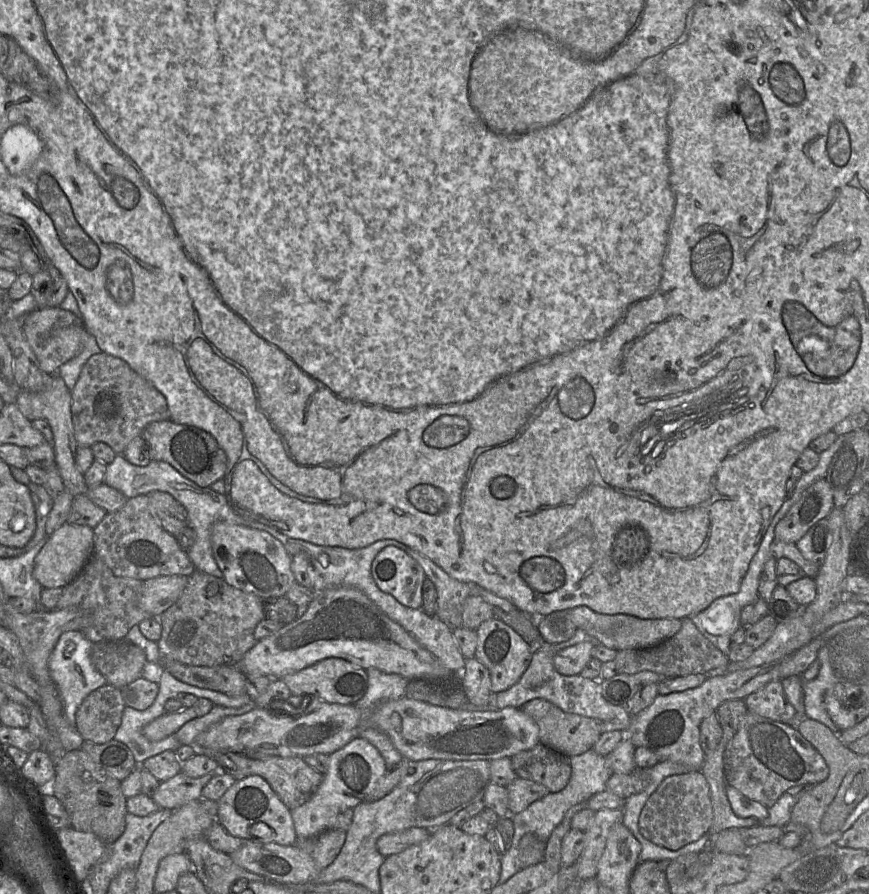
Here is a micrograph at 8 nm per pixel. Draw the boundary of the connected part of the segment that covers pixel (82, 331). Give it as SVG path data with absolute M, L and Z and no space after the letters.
M59 307L36 308L24 317L22 330L40 369L51 375L82 351L87 332L80 316Z

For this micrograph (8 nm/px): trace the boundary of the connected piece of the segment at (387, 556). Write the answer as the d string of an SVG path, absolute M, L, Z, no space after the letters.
M396 546L383 548L374 558L371 574L378 588L412 609L422 607L423 568Z

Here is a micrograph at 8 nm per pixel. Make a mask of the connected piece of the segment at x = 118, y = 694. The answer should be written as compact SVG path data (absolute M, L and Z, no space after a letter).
M105 684L81 702L75 715L76 728L85 741L106 743L114 739L125 707L121 689Z

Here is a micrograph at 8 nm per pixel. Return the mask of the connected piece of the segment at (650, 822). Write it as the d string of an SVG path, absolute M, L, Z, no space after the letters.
M691 771L669 776L660 783L641 811L638 828L650 842L669 850L678 850L709 833L712 821L708 783L701 771Z

